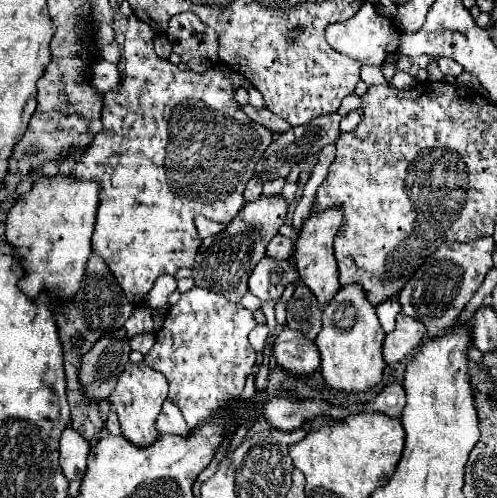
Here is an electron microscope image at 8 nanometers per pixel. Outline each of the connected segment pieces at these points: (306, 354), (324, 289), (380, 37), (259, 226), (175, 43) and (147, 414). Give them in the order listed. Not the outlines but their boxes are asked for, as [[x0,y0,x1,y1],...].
[[273,327,319,375],[295,209,341,305],[327,1,401,67],[193,193,289,301],[167,13,217,73],[109,363,167,447]]

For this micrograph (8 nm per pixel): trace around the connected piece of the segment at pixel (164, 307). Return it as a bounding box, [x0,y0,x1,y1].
[147,277,177,311]

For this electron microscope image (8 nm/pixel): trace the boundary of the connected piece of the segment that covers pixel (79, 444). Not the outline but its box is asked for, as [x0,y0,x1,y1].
[59,427,89,481]

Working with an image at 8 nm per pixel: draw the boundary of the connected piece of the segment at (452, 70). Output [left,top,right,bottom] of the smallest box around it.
[439,57,463,77]

